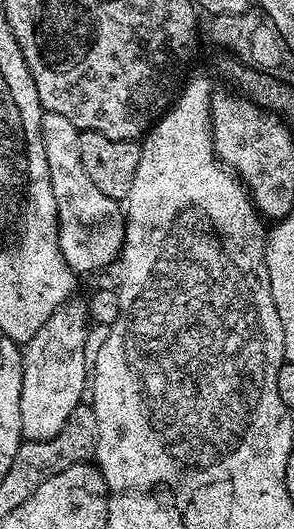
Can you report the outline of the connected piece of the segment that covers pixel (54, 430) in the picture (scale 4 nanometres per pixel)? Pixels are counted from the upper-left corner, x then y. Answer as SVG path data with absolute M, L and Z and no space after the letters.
M73 296L56 307L56 311L34 332L29 342L23 343L22 396L20 397L21 439L50 440L62 432L62 424L70 420L70 412L81 405L90 382L90 358L84 355L88 346L88 307Z

